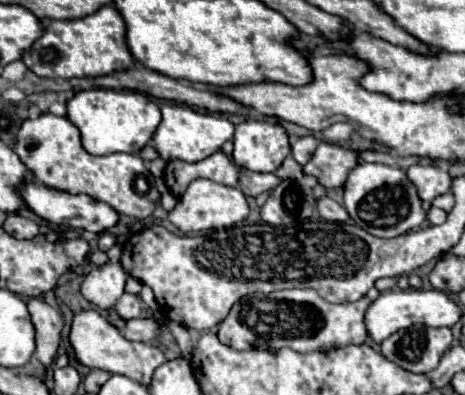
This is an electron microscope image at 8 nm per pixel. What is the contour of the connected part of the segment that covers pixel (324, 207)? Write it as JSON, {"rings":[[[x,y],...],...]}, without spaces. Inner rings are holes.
{"rings":[[[320,197],[316,201],[316,209],[324,221],[348,221],[346,209],[330,197]]]}

